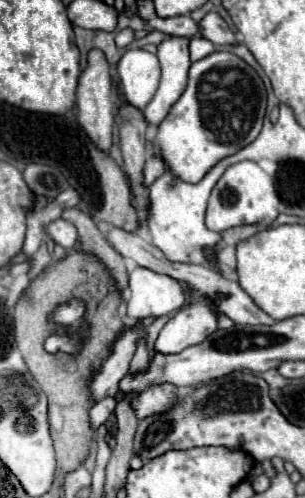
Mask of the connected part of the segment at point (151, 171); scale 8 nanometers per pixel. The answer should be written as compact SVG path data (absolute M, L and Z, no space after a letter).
M149 155L145 161L145 169L143 169L143 185L149 187L163 171L165 171L163 161L159 161L157 155Z

